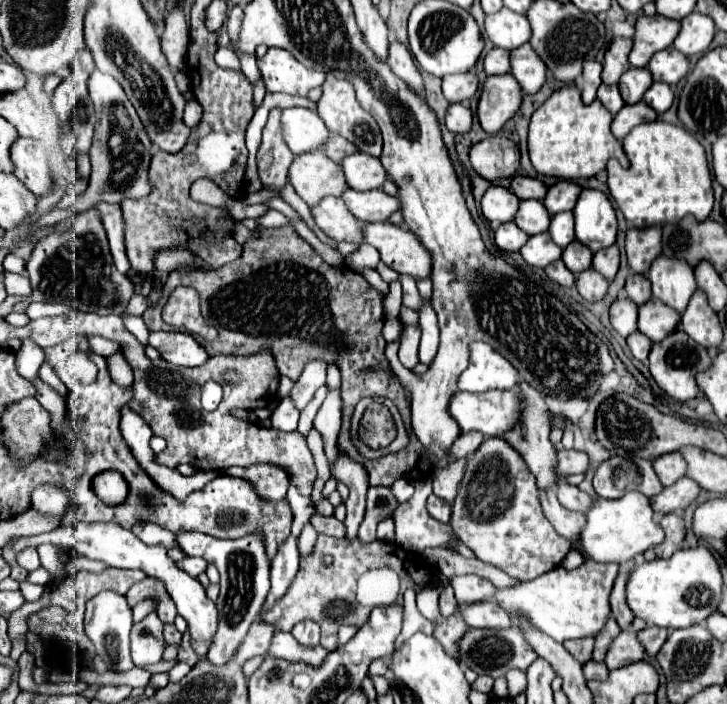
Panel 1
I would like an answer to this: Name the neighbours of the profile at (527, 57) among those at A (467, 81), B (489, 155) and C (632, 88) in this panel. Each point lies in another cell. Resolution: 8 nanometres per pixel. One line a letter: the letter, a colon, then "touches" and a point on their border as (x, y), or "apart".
A: apart
B: apart
C: apart

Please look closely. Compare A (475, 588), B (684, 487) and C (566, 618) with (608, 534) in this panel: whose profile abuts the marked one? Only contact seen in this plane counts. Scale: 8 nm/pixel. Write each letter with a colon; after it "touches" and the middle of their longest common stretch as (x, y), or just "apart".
A: apart
B: touches (652, 508)
C: touches (605, 562)

